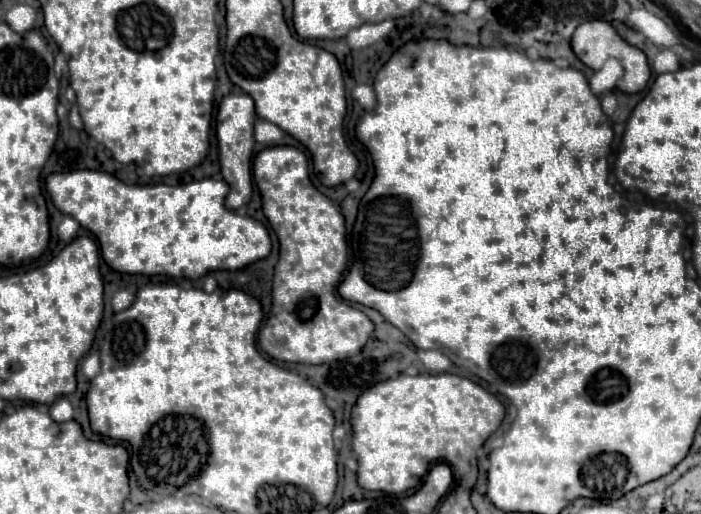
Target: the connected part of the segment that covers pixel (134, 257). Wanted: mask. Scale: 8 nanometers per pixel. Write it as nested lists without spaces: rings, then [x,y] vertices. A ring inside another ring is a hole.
[[[76,170],[64,174],[50,174],[46,178],[46,190],[60,212],[76,218],[82,228],[90,230],[98,238],[104,262],[116,272],[146,276],[166,274],[196,280],[214,270],[244,268],[256,260],[266,258],[272,248],[268,230],[258,220],[250,216],[238,216],[224,206],[224,198],[230,190],[224,180],[206,178],[180,186],[138,186],[126,184],[106,172]]]

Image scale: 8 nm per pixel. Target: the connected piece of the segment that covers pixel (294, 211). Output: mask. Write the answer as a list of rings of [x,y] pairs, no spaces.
[[[272,146],[256,154],[254,182],[262,196],[262,212],[280,242],[280,258],[272,280],[272,318],[260,328],[260,350],[280,362],[326,364],[362,350],[374,324],[336,296],[346,268],[344,218],[308,178],[308,160],[292,146]]]

